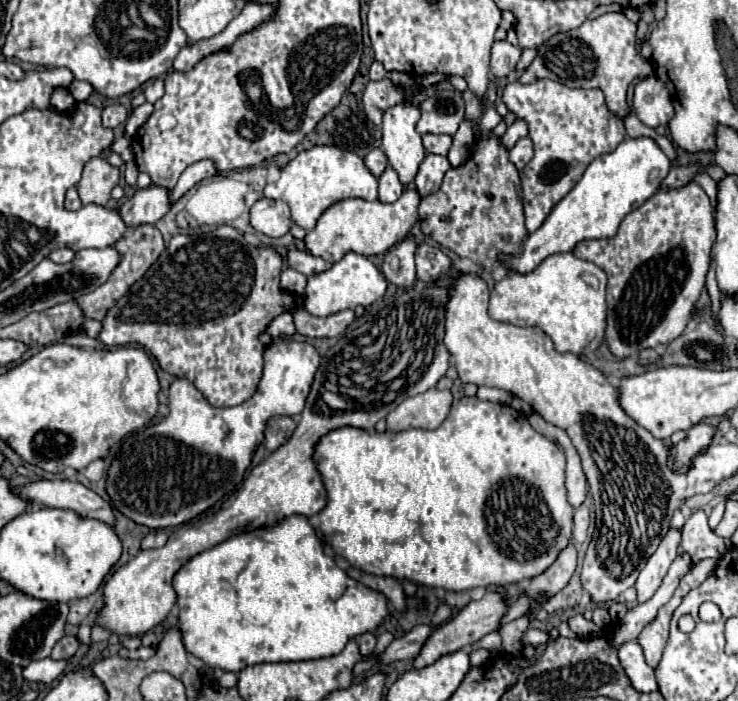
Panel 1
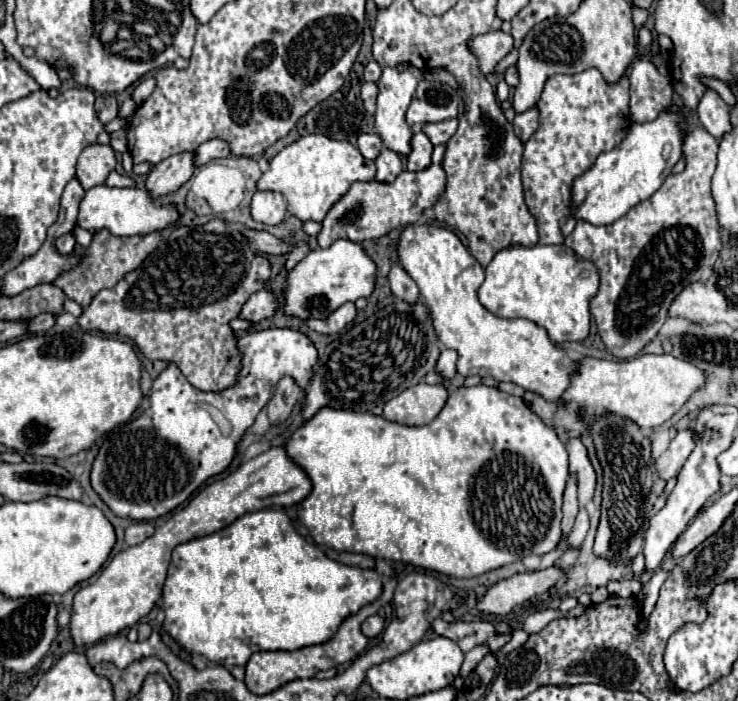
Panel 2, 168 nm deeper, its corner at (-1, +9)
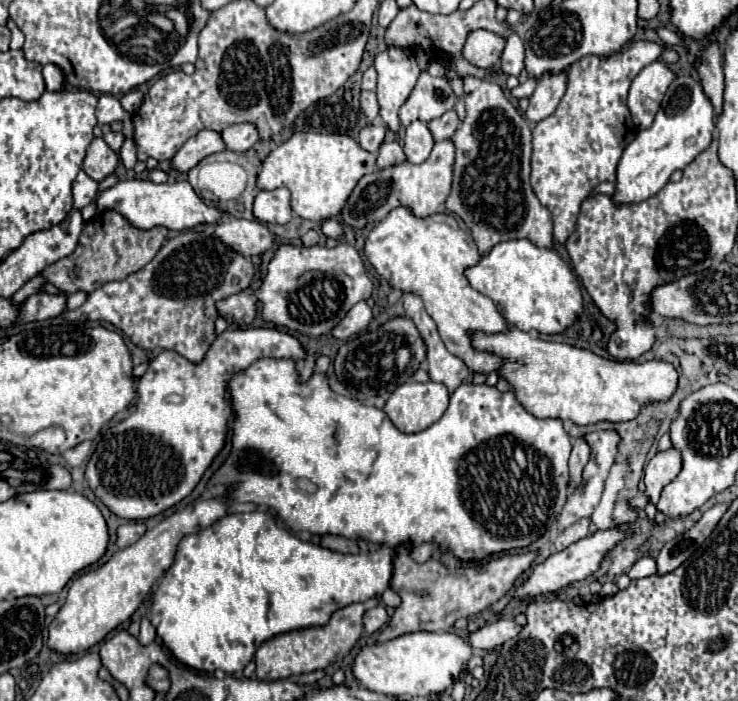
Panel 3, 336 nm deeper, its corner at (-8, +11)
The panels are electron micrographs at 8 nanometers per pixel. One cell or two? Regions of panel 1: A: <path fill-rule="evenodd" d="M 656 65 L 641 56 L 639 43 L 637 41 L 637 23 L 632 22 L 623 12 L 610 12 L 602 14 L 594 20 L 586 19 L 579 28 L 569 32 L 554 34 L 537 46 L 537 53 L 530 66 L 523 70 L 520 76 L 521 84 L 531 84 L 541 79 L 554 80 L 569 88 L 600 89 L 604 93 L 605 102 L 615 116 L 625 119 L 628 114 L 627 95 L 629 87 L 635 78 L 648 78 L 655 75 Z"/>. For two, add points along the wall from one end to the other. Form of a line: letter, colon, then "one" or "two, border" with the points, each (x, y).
A: one

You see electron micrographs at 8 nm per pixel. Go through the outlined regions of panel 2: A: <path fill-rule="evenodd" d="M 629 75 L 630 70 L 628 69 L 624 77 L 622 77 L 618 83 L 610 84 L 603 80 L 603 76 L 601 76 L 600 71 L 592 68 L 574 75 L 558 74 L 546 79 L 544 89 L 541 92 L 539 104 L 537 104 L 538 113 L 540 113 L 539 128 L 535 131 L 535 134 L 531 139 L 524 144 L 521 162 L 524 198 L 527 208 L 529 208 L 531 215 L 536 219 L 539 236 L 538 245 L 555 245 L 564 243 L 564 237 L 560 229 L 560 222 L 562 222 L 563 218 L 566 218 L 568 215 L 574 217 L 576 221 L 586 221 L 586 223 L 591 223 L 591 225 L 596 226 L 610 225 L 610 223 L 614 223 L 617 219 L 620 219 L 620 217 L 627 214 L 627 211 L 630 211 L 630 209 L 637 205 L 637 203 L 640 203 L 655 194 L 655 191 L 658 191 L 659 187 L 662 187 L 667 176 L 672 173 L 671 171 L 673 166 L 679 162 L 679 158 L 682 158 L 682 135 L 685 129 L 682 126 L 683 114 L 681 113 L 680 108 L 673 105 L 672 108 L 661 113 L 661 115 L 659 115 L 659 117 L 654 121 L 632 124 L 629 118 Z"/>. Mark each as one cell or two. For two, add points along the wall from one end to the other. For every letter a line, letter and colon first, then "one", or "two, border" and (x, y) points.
A: two, border (631, 123), (623, 138), (613, 148), (604, 150), (571, 183), (569, 187), (569, 214)

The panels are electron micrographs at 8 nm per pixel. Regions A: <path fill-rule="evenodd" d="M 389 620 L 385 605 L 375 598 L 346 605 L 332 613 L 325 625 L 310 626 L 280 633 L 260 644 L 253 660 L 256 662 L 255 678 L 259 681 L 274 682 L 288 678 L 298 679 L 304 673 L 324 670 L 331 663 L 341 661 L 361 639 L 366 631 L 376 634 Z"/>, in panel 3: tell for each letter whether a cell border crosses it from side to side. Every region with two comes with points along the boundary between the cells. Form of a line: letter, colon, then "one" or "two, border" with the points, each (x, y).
A: two, border (380, 603), (369, 608), (362, 615), (362, 623), (365, 630)

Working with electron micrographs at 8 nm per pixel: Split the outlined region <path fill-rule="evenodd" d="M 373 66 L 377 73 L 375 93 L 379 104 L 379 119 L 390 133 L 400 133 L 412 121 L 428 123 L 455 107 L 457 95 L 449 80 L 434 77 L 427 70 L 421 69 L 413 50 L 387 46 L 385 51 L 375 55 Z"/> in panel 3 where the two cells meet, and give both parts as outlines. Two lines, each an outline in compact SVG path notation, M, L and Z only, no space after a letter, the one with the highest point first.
M387 46L385 51L377 53L374 57L373 66L377 73L375 93L379 104L379 119L381 123L387 126L390 133L392 131L394 131L393 134L400 133L402 128L398 118L398 111L410 96L423 69L418 66L413 50L396 46Z
M427 70L421 71L410 96L398 111L402 130L412 121L428 123L437 119L453 109L456 100L457 95L454 94L449 80L429 75Z

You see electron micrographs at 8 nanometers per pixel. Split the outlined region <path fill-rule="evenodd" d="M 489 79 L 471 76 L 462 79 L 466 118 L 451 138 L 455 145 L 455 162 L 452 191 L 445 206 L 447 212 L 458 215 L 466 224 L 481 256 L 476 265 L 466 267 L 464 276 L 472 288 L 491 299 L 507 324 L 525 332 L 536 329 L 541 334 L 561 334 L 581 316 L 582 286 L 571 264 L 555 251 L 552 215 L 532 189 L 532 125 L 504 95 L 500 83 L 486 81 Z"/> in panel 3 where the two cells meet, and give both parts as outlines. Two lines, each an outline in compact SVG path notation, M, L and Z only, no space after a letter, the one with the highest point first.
M471 76L462 79L466 118L451 138L455 145L455 162L452 191L445 203L447 212L458 215L466 224L480 256L487 255L494 245L514 239L527 239L537 247L554 249L552 215L538 201L530 182L532 125L525 119L524 113L518 111L504 95L500 83L486 81L489 79Z
M527 239L502 241L494 245L494 248L490 249L490 252L488 252L487 255L481 255L476 265L466 267L464 276L466 279L468 279L468 283L470 283L472 288L491 299L494 305L496 305L496 308L498 308L500 315L502 315L502 317L504 317L506 320L507 324L514 325L516 329L520 331L529 332L530 330L536 329L536 331L541 334L561 334L563 331L569 328L570 325L573 325L574 321L577 320L578 316L581 316L583 311L583 292L581 291L582 286L577 276L575 276L575 271L573 268L571 268L571 264L566 260L563 260L563 258L560 258L555 249L544 249L537 247L536 245L530 243L530 241L527 241Z

